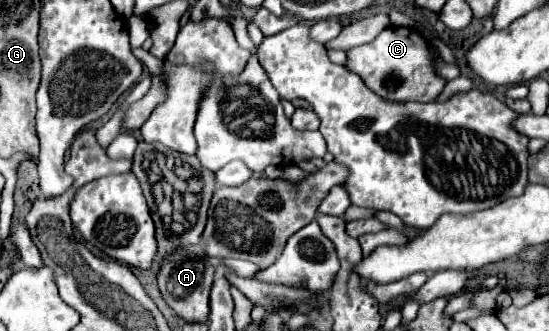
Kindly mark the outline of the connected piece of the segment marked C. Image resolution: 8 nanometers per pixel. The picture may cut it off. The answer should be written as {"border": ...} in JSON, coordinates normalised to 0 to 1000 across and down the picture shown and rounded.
{"border":[[[743,82],[699,88],[681,124],[663,130],[656,142],[641,142],[634,154],[630,202],[656,227],[659,245],[692,293],[710,305],[791,305],[809,245],[787,221],[787,196],[780,196],[780,136],[772,136],[772,112]]]}

